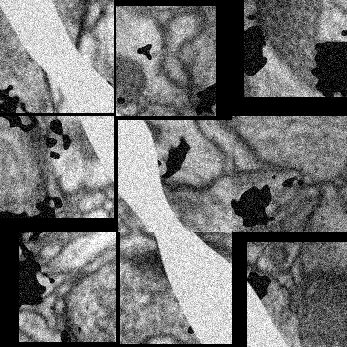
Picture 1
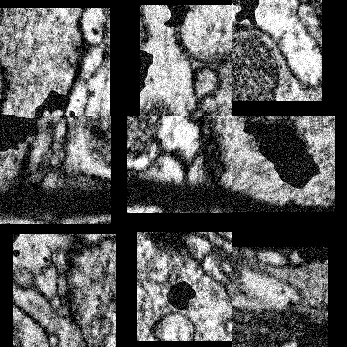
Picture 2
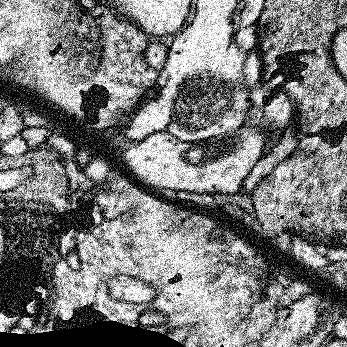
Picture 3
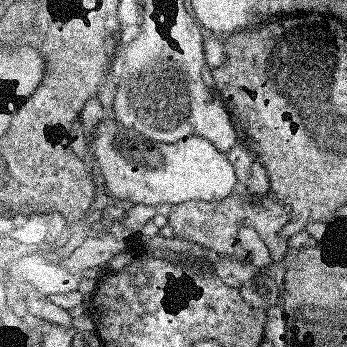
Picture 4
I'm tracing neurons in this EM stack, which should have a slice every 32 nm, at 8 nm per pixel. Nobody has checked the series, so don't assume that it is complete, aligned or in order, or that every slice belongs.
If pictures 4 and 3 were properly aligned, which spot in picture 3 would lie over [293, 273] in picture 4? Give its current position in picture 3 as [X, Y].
[61, 177]

